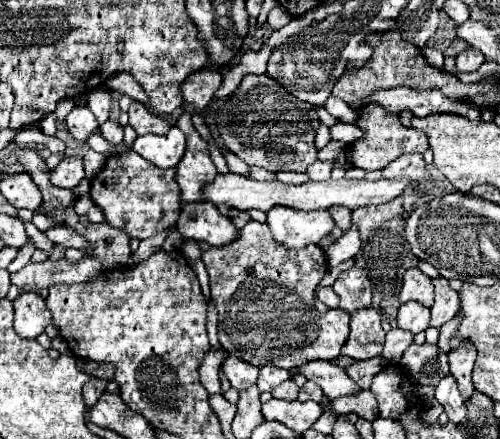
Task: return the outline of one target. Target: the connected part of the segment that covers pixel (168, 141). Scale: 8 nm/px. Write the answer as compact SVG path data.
M173 126L167 134L139 136L133 142L133 150L159 168L177 168L181 156L185 154L185 134Z

